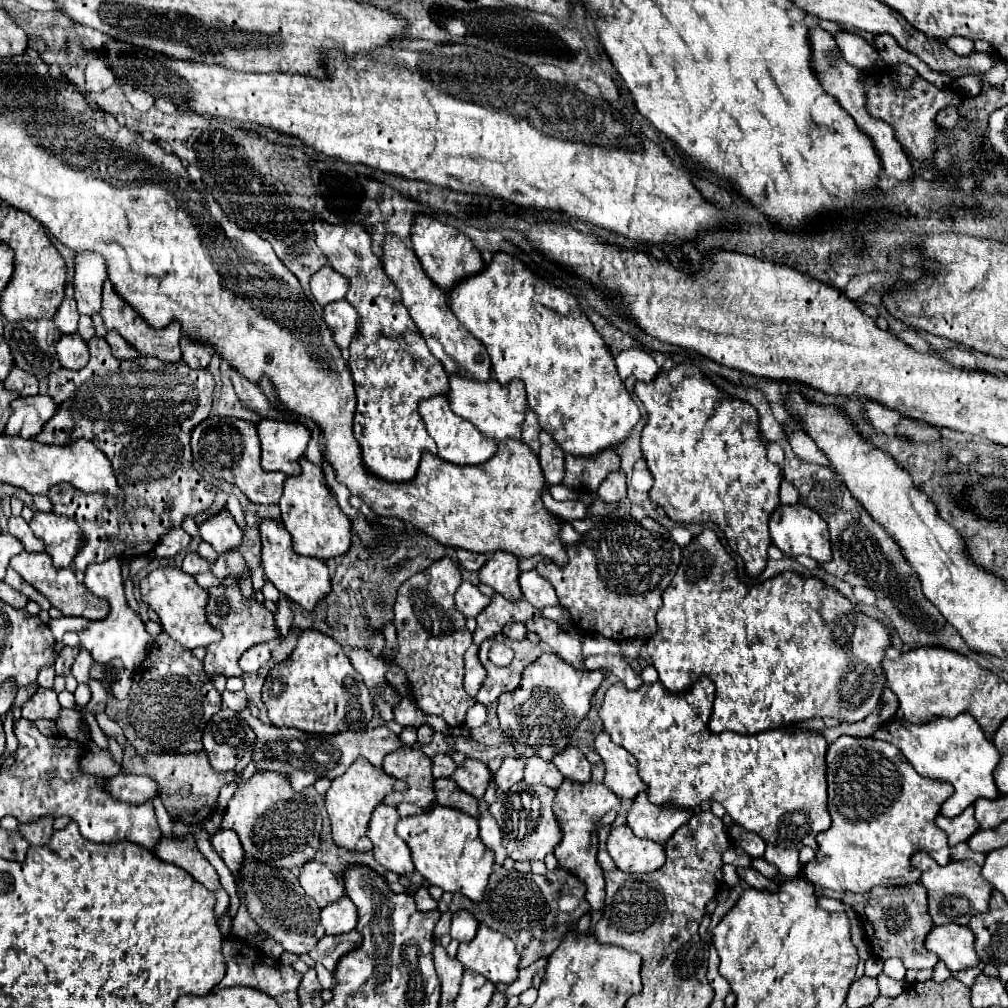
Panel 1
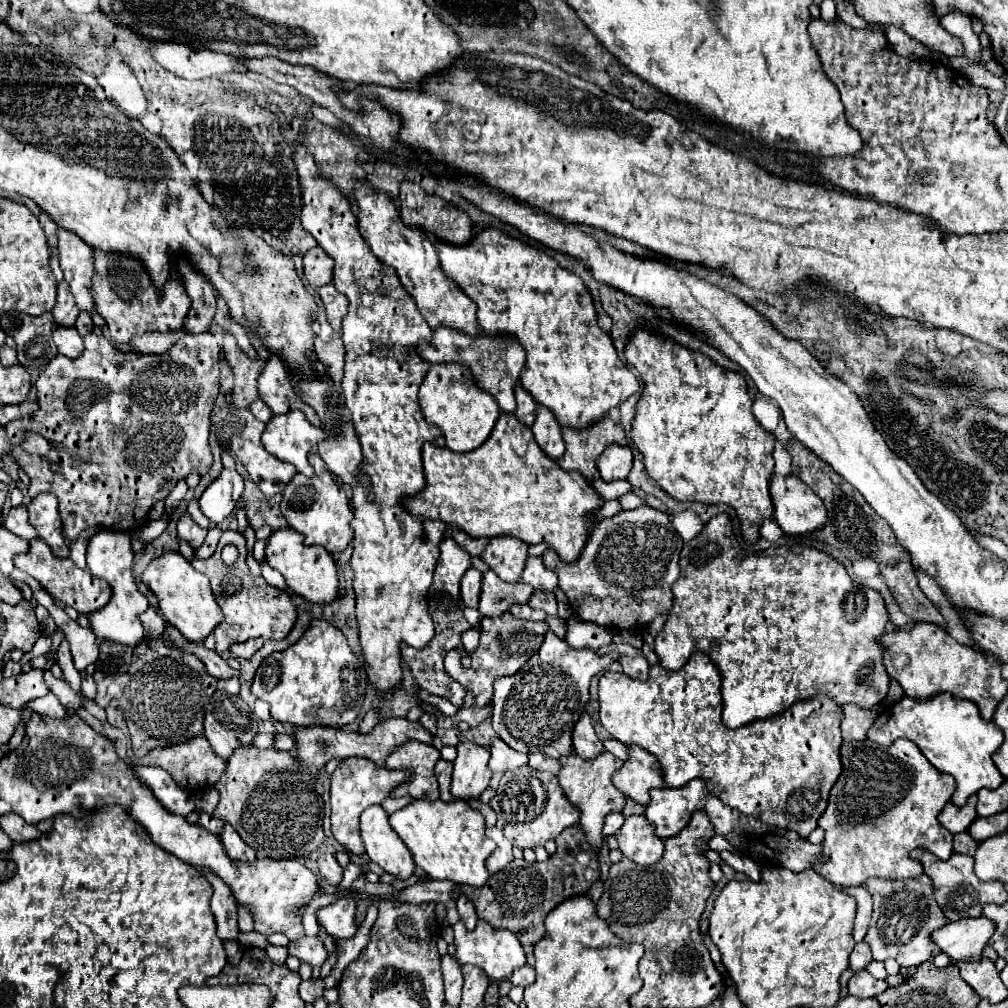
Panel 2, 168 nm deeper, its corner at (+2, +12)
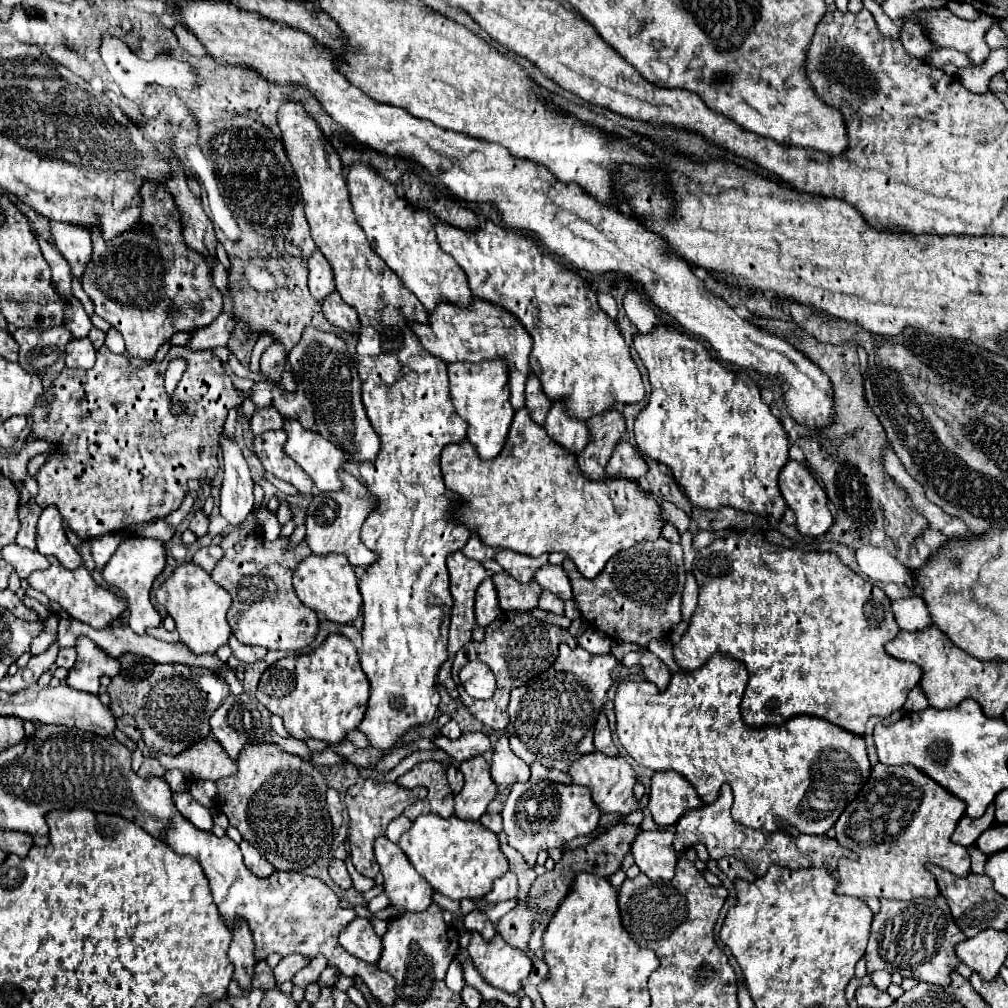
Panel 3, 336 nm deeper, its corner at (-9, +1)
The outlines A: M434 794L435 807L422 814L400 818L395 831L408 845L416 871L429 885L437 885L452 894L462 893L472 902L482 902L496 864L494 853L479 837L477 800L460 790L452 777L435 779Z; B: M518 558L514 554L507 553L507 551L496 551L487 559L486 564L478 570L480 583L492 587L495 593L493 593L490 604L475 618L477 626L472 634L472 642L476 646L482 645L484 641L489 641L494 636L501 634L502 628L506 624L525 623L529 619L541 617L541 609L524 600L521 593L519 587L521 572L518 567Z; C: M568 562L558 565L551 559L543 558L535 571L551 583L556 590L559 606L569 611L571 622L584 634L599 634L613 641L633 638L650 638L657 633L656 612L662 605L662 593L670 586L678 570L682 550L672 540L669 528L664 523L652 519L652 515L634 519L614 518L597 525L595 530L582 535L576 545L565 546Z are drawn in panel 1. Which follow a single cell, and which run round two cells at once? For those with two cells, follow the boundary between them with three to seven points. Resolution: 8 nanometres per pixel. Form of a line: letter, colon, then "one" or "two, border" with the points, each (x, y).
A: two, border (436, 804), (458, 808), (476, 818)
B: two, border (495, 593), (499, 593), (508, 600), (523, 598)
C: one

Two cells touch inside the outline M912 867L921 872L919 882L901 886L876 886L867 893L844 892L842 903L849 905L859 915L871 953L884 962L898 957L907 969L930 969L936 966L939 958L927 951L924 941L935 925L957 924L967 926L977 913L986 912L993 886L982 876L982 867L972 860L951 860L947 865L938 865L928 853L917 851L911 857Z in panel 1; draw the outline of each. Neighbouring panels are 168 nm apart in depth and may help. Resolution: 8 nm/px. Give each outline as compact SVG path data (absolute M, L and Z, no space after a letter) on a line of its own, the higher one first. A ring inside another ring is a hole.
M917 851L917 853L912 854L911 864L917 871L921 872L919 882L922 883L926 889L928 913L930 914L931 921L934 922L934 926L947 924L967 926L974 915L988 910L993 886L984 880L981 873L982 867L978 865L978 863L972 860L951 860L947 865L938 865L928 853Z
M922 883L876 886L862 894L844 892L841 900L859 915L873 957L882 962L898 957L906 970L930 969L936 966L939 958L924 947L924 941L934 927L934 922L928 913L927 892Z

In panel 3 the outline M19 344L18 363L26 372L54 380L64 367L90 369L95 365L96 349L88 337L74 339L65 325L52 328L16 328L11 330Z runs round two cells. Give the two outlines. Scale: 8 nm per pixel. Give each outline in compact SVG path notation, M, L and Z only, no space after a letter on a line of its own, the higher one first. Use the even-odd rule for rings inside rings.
M65 325L16 328L11 333L20 347L18 363L26 372L54 380L66 367L65 347L73 337Z
M88 337L71 339L65 347L67 368L90 369L95 365L96 349Z

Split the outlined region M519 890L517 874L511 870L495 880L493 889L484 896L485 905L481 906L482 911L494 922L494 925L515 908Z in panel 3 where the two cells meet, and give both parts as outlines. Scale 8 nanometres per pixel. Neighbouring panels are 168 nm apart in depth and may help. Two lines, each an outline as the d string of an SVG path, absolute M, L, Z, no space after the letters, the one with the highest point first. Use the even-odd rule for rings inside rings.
M510 870L495 880L493 889L484 896L483 902L485 902L485 904L495 904L516 899L519 890L517 874Z
M512 899L495 904L488 903L481 906L481 909L485 912L485 915L487 915L487 917L494 922L494 925L496 925L498 924L498 920L513 910L517 903L518 901L516 901L516 899Z

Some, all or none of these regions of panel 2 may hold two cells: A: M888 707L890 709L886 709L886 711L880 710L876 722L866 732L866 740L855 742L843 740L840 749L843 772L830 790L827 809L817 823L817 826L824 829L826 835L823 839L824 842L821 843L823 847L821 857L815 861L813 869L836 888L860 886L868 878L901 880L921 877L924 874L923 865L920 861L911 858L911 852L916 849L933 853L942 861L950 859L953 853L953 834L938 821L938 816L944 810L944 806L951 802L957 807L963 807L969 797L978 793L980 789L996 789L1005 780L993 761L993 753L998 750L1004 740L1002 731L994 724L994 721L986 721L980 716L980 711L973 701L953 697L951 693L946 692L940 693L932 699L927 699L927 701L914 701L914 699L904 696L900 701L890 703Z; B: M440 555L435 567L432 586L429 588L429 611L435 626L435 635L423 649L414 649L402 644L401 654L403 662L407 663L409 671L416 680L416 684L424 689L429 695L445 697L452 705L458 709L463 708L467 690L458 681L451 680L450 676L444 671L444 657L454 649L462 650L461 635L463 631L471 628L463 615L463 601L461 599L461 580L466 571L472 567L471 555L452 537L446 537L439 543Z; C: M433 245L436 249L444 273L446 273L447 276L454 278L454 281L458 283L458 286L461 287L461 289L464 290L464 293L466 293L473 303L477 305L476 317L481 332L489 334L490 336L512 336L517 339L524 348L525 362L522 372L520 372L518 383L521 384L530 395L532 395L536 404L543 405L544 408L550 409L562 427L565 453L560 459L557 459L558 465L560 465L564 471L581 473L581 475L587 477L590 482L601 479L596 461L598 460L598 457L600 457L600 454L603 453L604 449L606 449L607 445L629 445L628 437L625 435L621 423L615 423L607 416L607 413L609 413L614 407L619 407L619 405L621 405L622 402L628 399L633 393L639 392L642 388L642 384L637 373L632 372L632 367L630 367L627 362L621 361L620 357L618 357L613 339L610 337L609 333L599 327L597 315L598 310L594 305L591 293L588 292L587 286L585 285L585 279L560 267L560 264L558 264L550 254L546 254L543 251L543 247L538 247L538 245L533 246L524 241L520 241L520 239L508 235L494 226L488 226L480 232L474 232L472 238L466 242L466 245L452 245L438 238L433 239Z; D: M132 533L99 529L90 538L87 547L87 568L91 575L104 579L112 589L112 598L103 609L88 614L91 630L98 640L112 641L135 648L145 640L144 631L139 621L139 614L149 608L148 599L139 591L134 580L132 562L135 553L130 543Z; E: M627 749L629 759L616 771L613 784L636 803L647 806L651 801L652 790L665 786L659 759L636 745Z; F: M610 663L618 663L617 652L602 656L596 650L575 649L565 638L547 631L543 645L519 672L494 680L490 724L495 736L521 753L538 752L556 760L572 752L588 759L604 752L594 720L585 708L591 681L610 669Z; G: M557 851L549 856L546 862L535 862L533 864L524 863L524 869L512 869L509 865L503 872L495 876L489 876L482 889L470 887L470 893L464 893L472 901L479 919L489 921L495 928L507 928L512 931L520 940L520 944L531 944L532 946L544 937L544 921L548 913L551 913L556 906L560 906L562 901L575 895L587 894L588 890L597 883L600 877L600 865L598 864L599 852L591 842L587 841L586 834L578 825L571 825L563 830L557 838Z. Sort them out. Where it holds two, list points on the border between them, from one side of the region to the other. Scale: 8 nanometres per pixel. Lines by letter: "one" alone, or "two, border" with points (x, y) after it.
A: two, border (867, 739), (884, 745), (900, 737), (909, 740), (935, 768), (954, 779), (951, 801)
B: one
C: two, border (606, 416), (601, 416), (586, 426), (572, 427), (564, 425), (562, 427)
D: one
E: one
F: two, border (585, 712), (579, 717), (571, 732), (573, 751)
G: one

